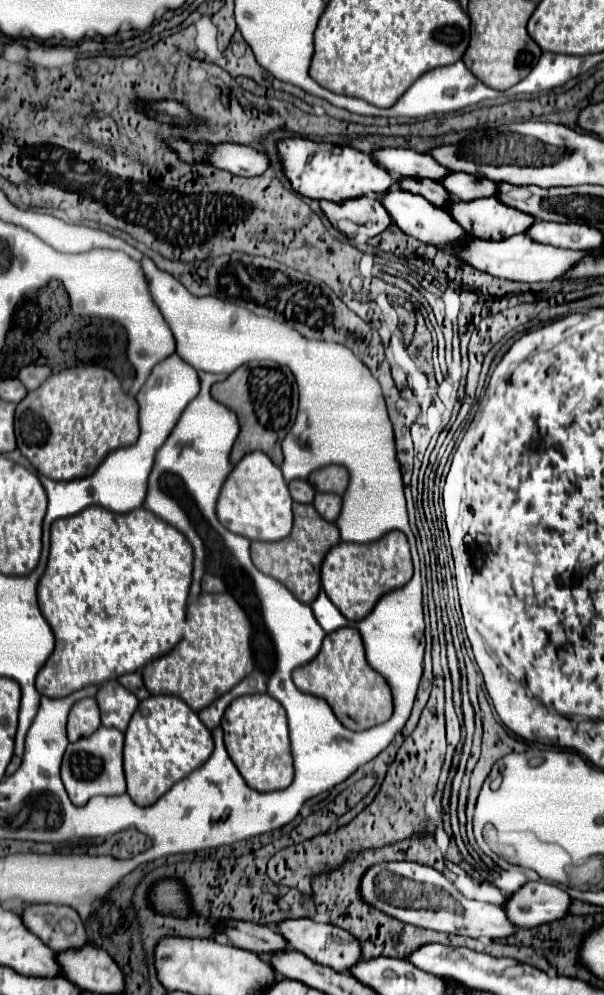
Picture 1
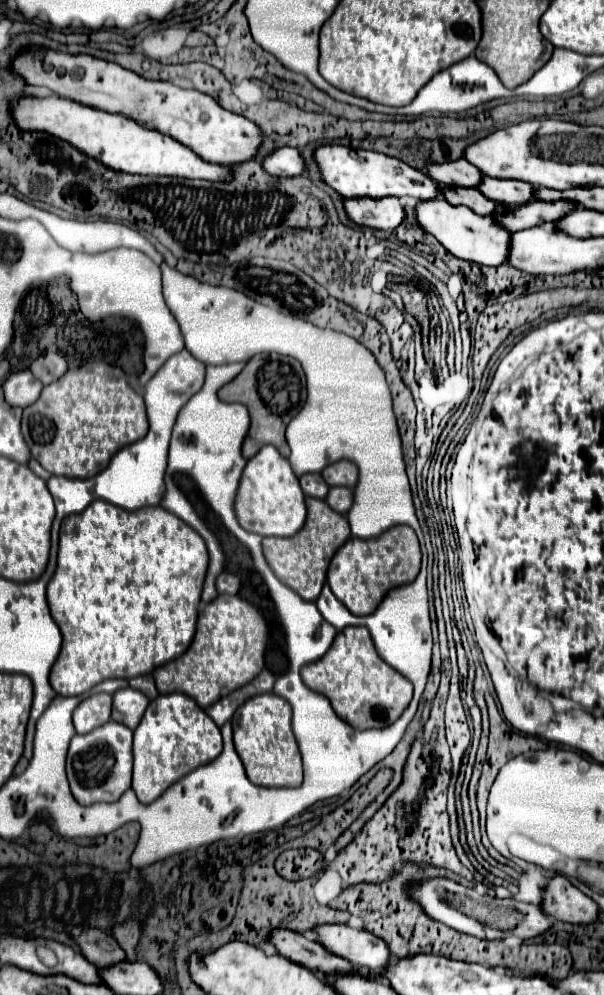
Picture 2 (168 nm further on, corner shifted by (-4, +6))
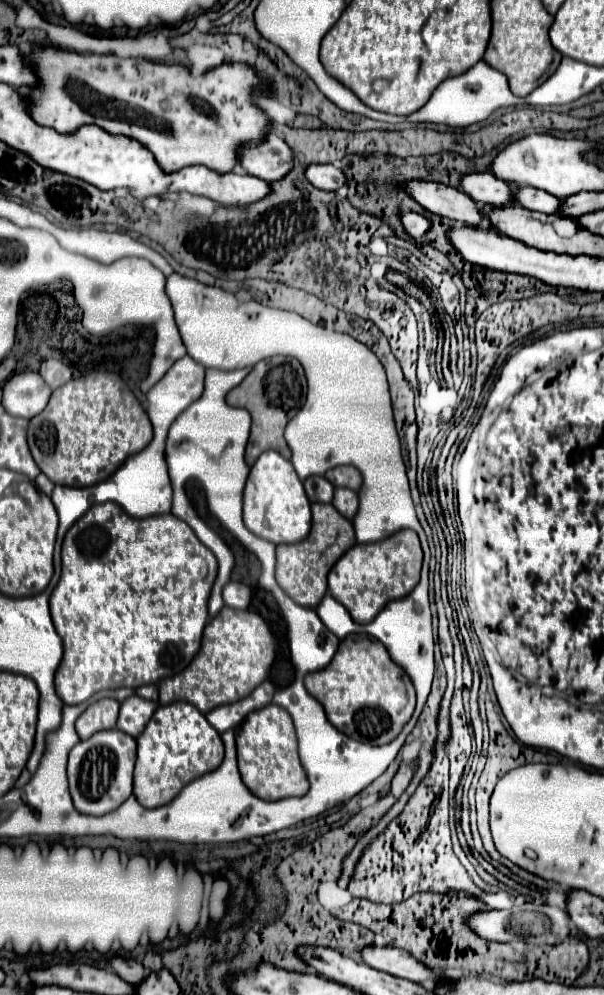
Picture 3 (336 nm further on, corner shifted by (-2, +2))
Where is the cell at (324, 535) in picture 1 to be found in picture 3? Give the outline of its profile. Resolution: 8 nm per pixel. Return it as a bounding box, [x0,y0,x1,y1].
[277,504,355,608]

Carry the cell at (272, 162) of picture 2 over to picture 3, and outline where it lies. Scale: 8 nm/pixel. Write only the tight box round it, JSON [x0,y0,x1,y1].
[305,164,347,192]

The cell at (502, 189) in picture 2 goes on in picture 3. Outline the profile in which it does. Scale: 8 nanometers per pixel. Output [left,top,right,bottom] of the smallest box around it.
[515,186,563,214]

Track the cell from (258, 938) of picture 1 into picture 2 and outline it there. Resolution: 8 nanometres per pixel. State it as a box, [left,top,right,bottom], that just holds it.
[269,928,353,974]

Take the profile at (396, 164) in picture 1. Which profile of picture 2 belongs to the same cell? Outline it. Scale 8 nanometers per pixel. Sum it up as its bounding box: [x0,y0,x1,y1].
[425,160,481,186]

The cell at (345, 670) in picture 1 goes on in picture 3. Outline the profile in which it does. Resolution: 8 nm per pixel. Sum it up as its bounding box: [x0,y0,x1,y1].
[305,636,415,746]

